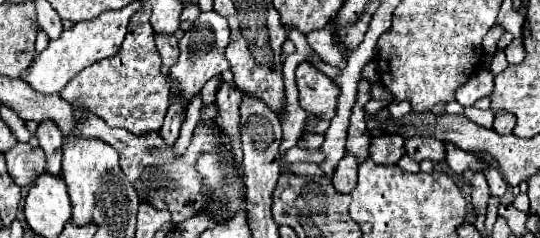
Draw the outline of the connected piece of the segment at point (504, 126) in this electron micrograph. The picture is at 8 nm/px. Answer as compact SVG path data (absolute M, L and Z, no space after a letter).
M496 113L494 117L494 131L498 135L510 135L512 129L514 129L516 121L514 121L514 115L508 115L508 113Z

